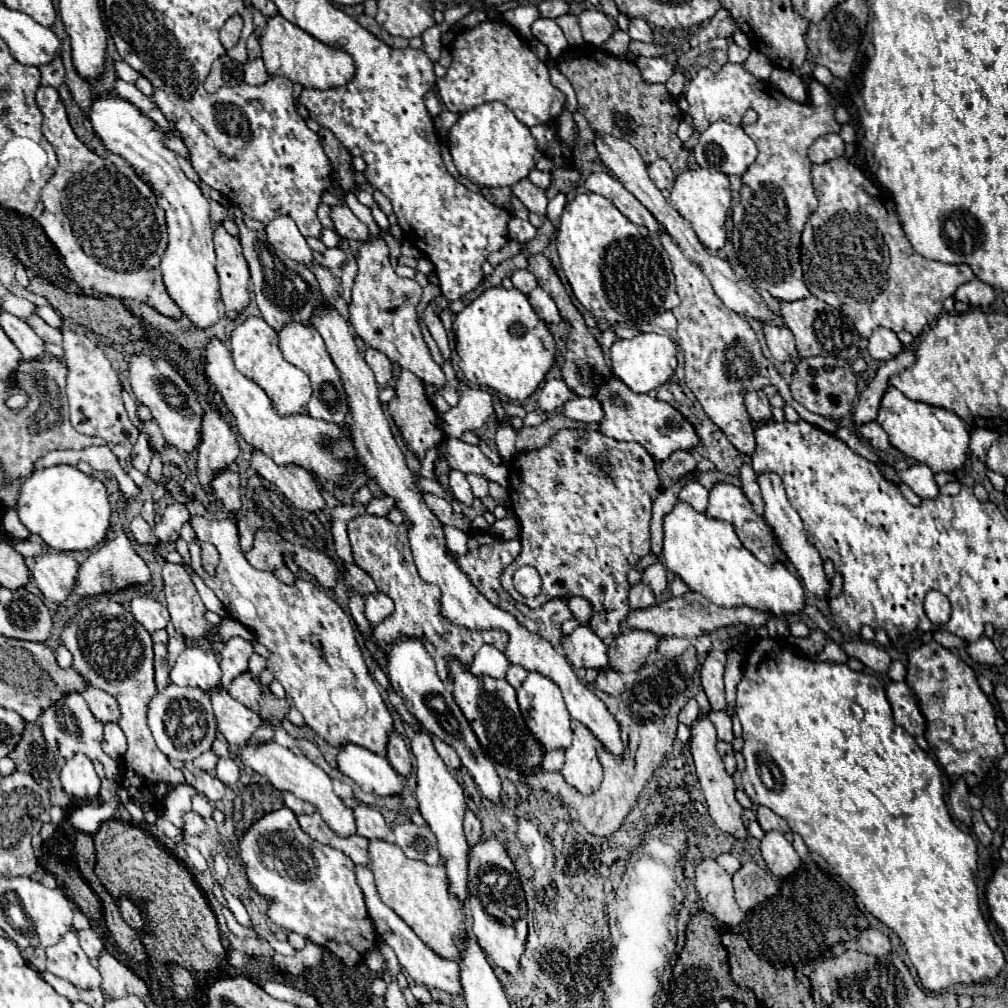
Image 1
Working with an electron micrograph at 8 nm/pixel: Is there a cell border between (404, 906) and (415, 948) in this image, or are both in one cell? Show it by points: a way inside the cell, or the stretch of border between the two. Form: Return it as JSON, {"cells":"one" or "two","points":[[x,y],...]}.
{"cells":"two","points":[[385,903],[409,927],[413,928],[413,931],[416,932],[417,937],[423,943],[428,944],[435,951]]}

